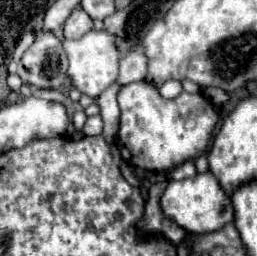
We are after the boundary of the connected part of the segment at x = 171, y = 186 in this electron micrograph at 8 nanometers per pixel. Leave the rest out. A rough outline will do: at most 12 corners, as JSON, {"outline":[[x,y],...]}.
{"outline":[[210,172],[170,180],[160,196],[166,218],[192,234],[234,220]]}

